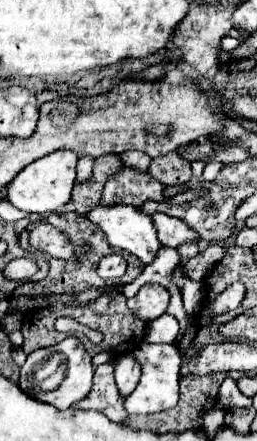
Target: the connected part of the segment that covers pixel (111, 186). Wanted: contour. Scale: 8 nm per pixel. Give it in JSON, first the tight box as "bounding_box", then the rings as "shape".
{"bounding_box":[100,168,164,208],"shape":[[[122,168],[110,182],[104,186],[104,194],[100,198],[100,206],[114,206],[114,204],[128,204],[140,208],[146,200],[164,200],[162,196],[164,186],[154,182],[150,174],[138,174],[130,168]]]}

